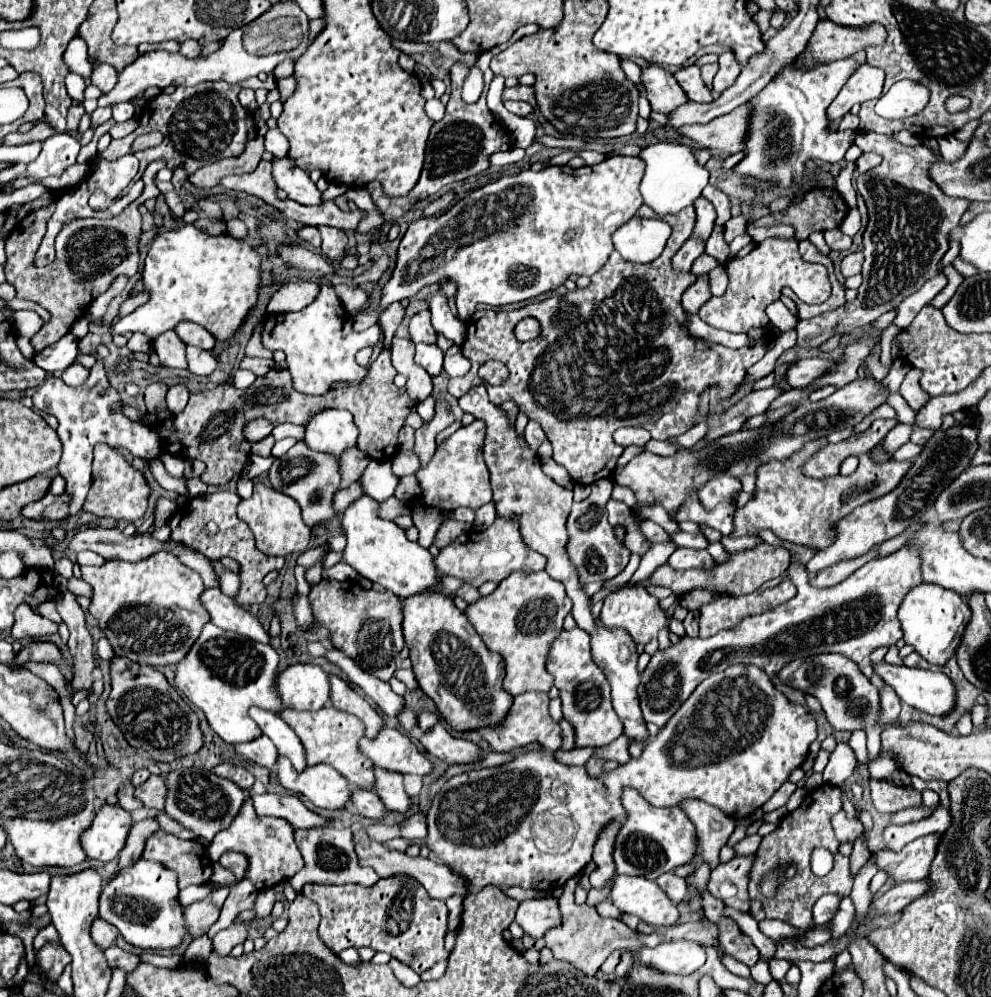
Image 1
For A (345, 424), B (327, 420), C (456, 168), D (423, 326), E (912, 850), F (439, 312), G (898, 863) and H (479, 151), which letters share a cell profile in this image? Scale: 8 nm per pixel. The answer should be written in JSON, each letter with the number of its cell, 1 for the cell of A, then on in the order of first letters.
{"A":1,"B":1,"C":2,"D":3,"E":4,"F":5,"G":4,"H":2}

